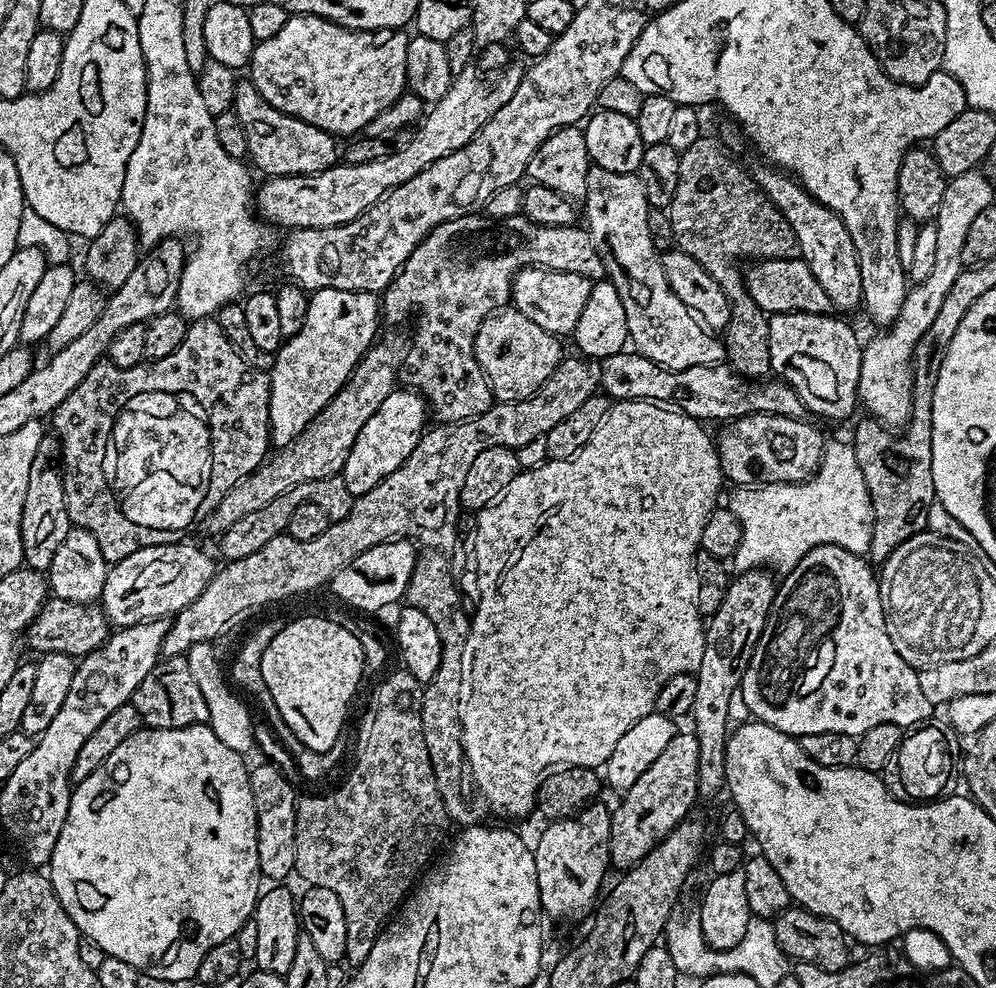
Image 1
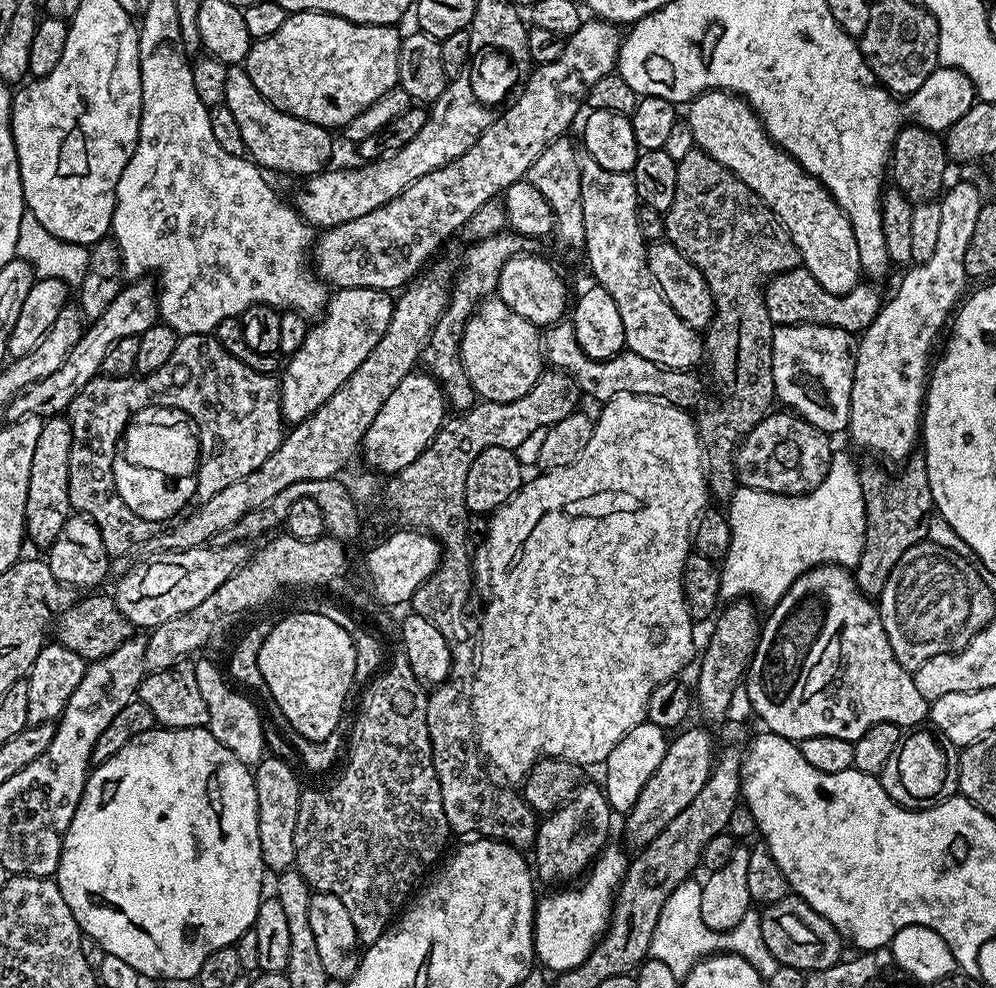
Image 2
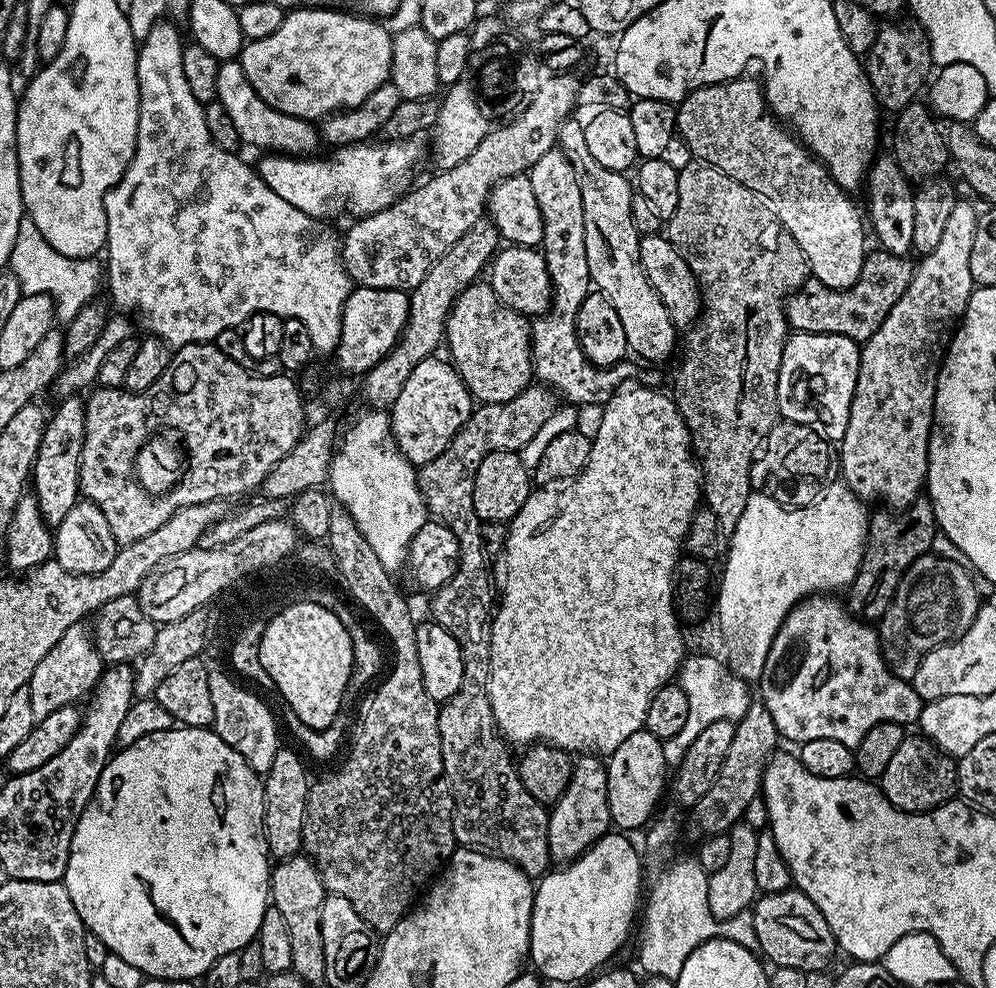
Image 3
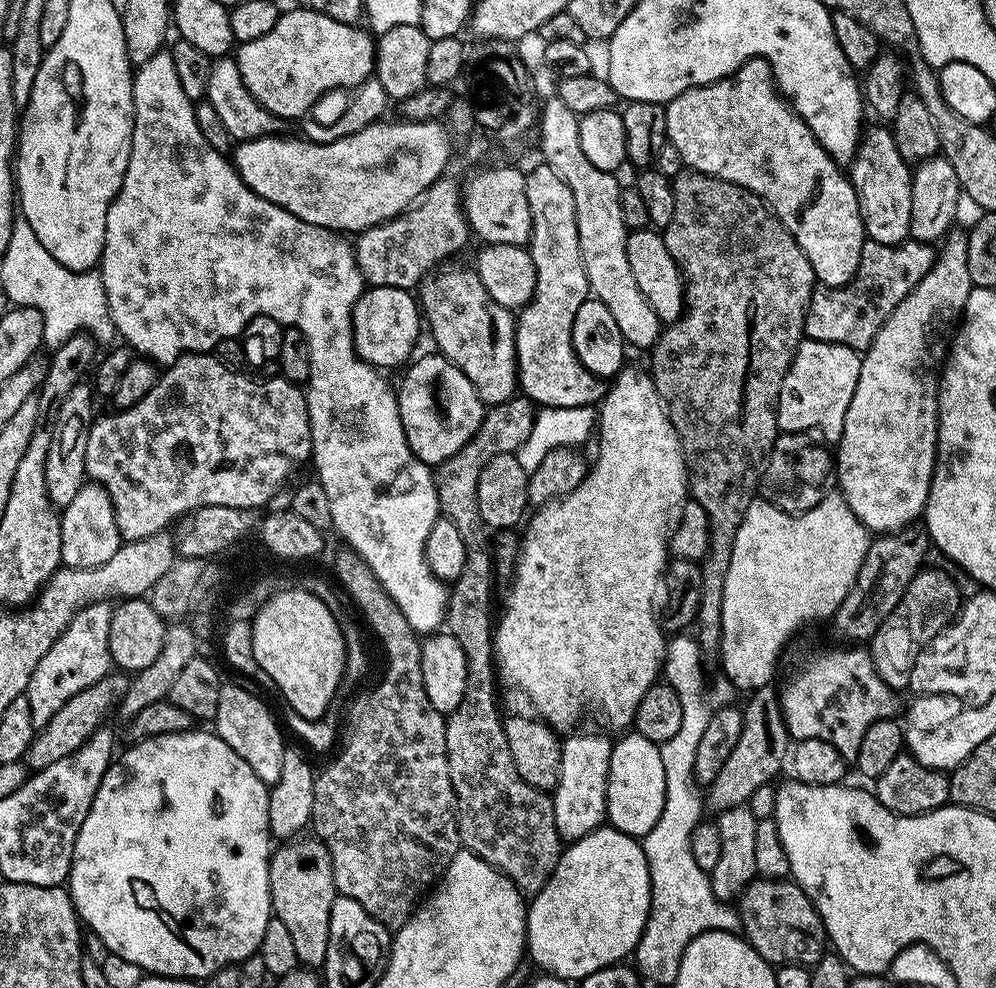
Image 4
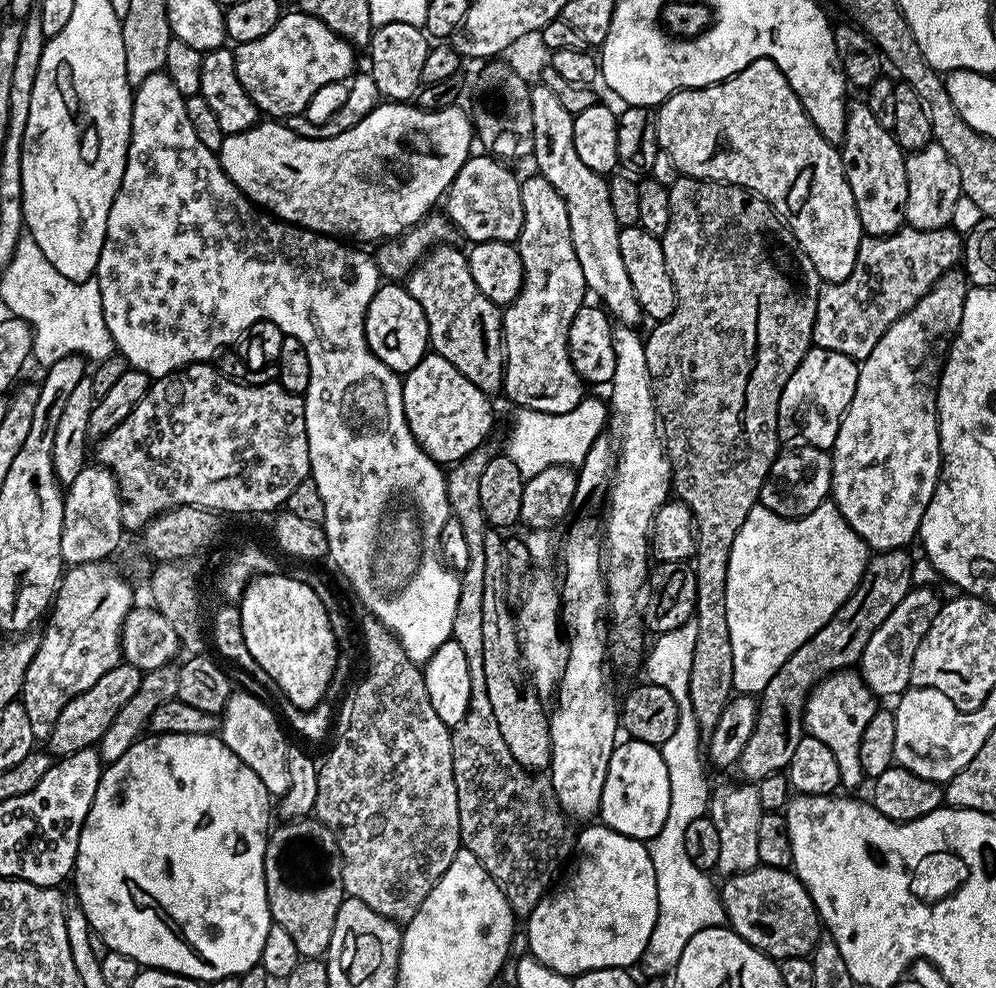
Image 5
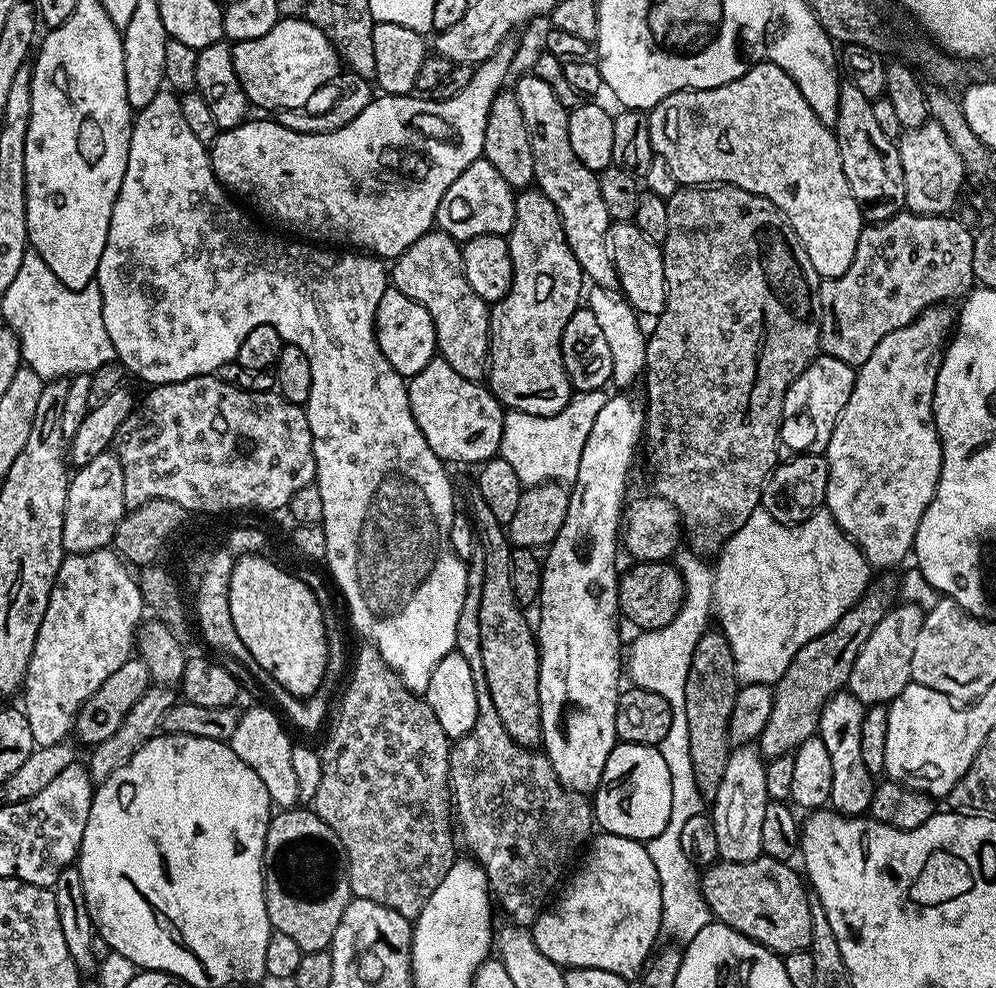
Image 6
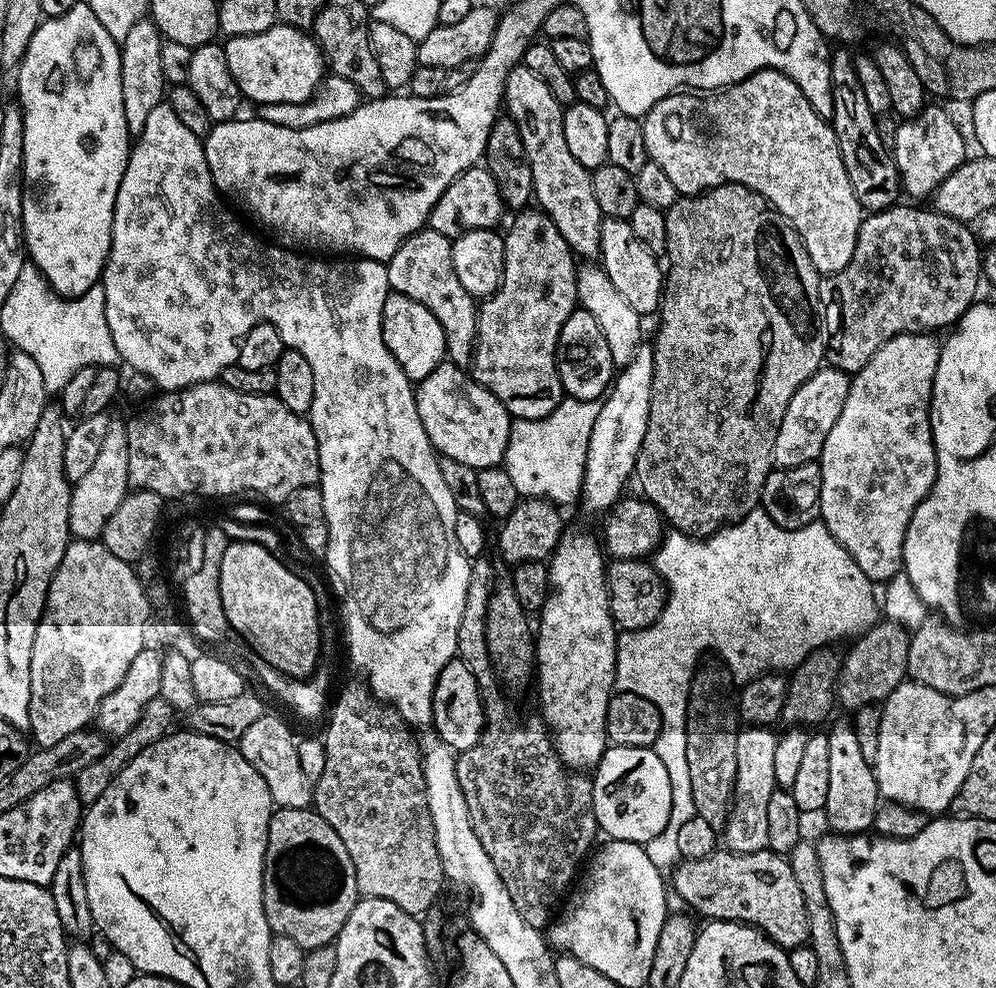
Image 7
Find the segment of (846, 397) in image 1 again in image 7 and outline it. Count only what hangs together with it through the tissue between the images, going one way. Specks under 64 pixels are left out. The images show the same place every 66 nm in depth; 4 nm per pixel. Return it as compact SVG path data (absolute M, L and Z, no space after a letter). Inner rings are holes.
M821 366L810 379L802 382L802 386L798 386L794 398L790 398L790 406L786 406L786 414L776 435L772 451L773 465L787 470L819 457L826 442L826 434L834 426L834 422L838 422L838 414L842 414L842 406L851 385L849 373L841 368Z

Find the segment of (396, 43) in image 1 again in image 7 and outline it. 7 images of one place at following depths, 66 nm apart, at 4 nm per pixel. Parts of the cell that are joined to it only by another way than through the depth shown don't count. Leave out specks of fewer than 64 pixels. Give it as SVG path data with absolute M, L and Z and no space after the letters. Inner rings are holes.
M277 22L262 34L230 36L223 41L223 46L226 64L230 66L230 74L234 74L234 82L238 82L241 97L245 101L253 100L257 106L306 102L311 96L316 95L326 75L324 51L317 44L316 37L303 28L295 28L289 24Z

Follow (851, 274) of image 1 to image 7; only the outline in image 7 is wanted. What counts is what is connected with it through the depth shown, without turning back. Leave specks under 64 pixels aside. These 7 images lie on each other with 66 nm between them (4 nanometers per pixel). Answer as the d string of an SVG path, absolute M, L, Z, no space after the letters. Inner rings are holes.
M775 68L760 69L736 84L709 94L696 92L672 93L666 98L660 99L651 108L647 115L643 117L642 126L649 161L662 166L662 170L666 170L670 182L674 182L677 193L685 196L698 196L717 188L719 184L742 184L745 188L752 189L753 192L767 200L769 205L775 208L791 224L792 229L800 236L806 254L810 254L810 262L814 262L817 272L828 278L835 277L836 273L842 271L854 258L854 246L858 242L858 230L866 213L860 207L858 198L854 196L854 187L851 186L850 178L847 177L846 166L843 165L842 154L837 142L836 129L829 121L825 120L825 117L817 114L814 108L810 106L809 100L802 94L801 88L784 72Z

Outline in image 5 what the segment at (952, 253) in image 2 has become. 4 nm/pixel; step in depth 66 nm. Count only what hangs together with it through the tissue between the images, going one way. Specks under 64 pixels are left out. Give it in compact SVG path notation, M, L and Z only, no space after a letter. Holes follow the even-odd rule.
M953 270L949 272L909 312L902 314L902 318L898 318L898 322L894 322L890 326L890 330L886 330L886 334L882 334L882 338L878 338L878 346L874 346L874 350L870 350L870 354L865 360L859 361L858 386L854 390L854 398L845 410L842 422L838 426L838 438L830 450L832 458L832 490L830 496L838 506L842 518L846 518L846 522L850 522L854 534L863 538L868 543L869 549L876 552L892 552L895 548L907 549L909 547L908 543L917 539L922 514L926 514L926 506L930 506L930 498L934 498L934 490L940 481L940 418L936 415L936 391L940 388L942 361L947 357L948 350L952 346L952 340L956 337L957 330L960 329L962 310L966 306L969 287L970 285L963 271Z

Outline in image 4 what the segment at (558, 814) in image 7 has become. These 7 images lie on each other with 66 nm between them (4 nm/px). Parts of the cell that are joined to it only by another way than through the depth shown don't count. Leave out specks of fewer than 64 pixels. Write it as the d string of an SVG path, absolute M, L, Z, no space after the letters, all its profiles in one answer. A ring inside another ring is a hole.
M513 398L504 404L489 407L474 438L470 438L470 442L466 442L466 446L462 446L458 454L446 458L446 462L442 462L434 472L441 513L452 520L454 526L458 526L462 542L469 548L462 574L458 574L458 578L451 581L446 613L446 630L452 637L458 639L458 646L462 646L466 654L468 667L462 702L458 702L456 709L446 716L446 754L450 766L450 778L456 791L456 825L460 831L461 845L467 851L482 857L506 878L510 878L514 886L525 894L535 894L542 890L542 886L546 886L550 874L554 874L554 866L558 866L560 861L562 841L558 834L558 826L554 822L552 797L547 791L527 785L518 776L518 771L514 768L514 759L510 756L510 746L505 743L502 713L496 709L498 678L494 673L494 618L492 620L490 616L492 584L494 585L493 557L488 549L490 536L478 508L478 478L492 458L507 452L516 453L519 450L535 424L536 414L537 409L527 398Z

